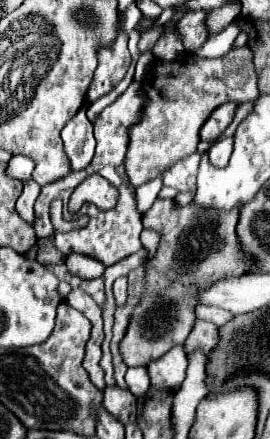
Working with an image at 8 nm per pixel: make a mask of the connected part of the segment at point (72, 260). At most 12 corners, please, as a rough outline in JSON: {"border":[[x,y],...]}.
{"border":[[81,254],[65,258],[65,266],[79,278],[103,276],[105,266]]}

